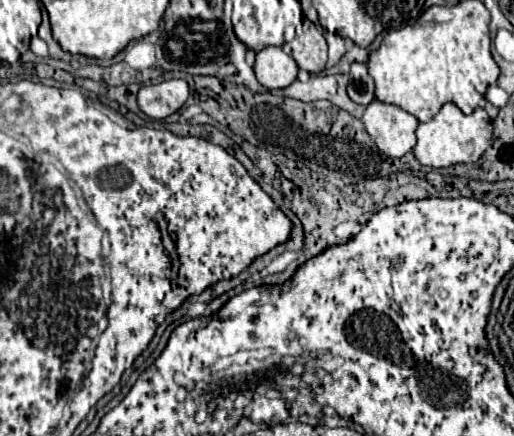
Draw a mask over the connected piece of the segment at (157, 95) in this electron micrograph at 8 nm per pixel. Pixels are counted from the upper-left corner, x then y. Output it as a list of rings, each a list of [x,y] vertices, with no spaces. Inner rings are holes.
[[[182,79],[162,81],[158,85],[140,87],[138,107],[152,119],[164,119],[176,113],[188,99],[188,83]]]

